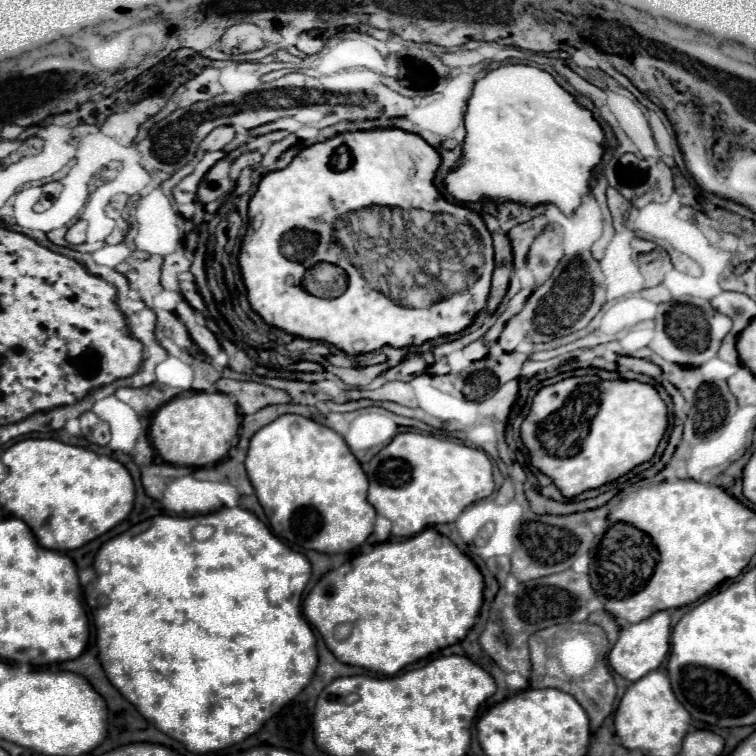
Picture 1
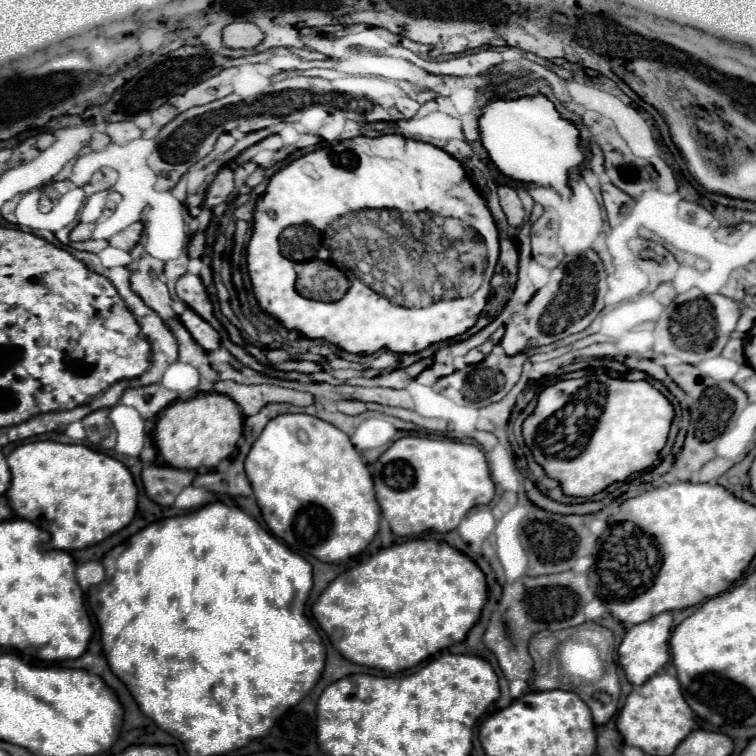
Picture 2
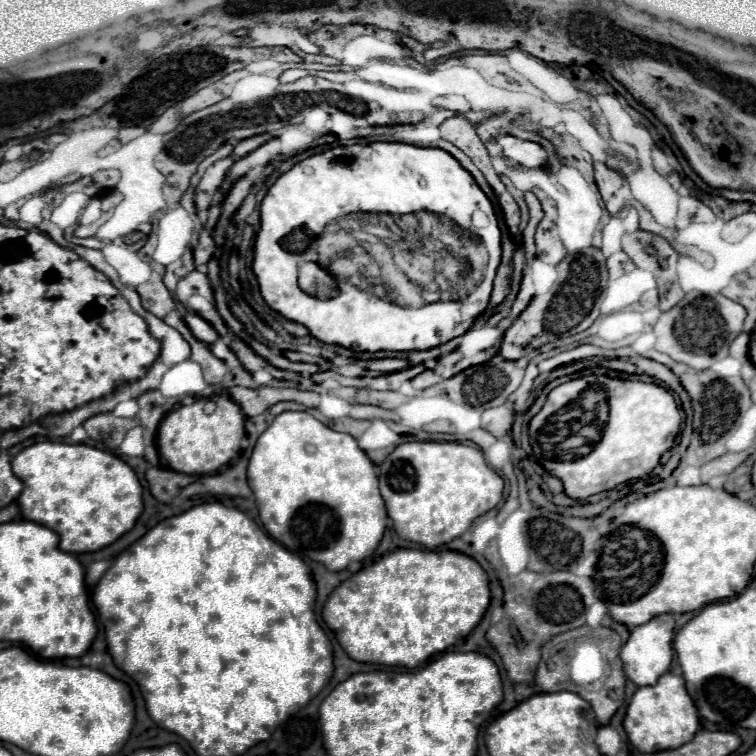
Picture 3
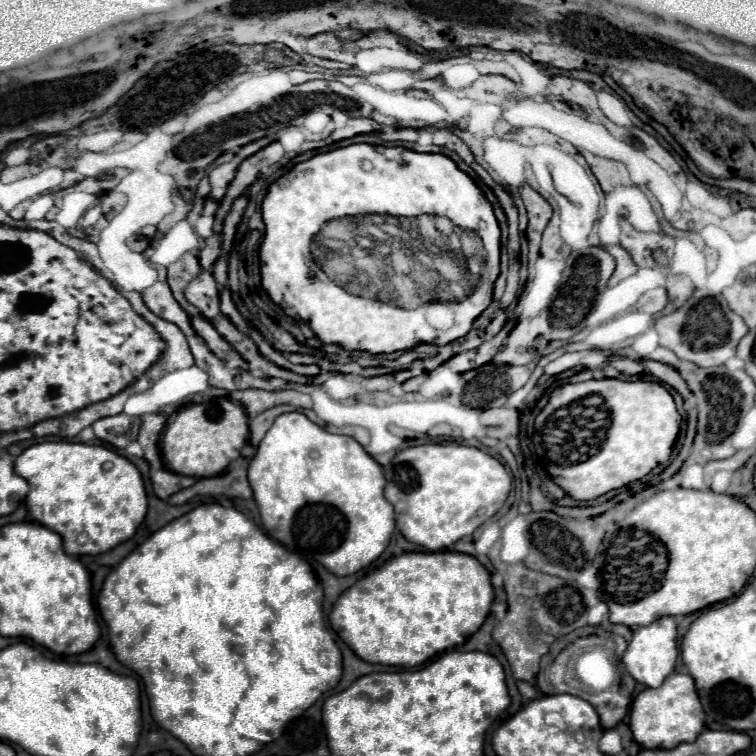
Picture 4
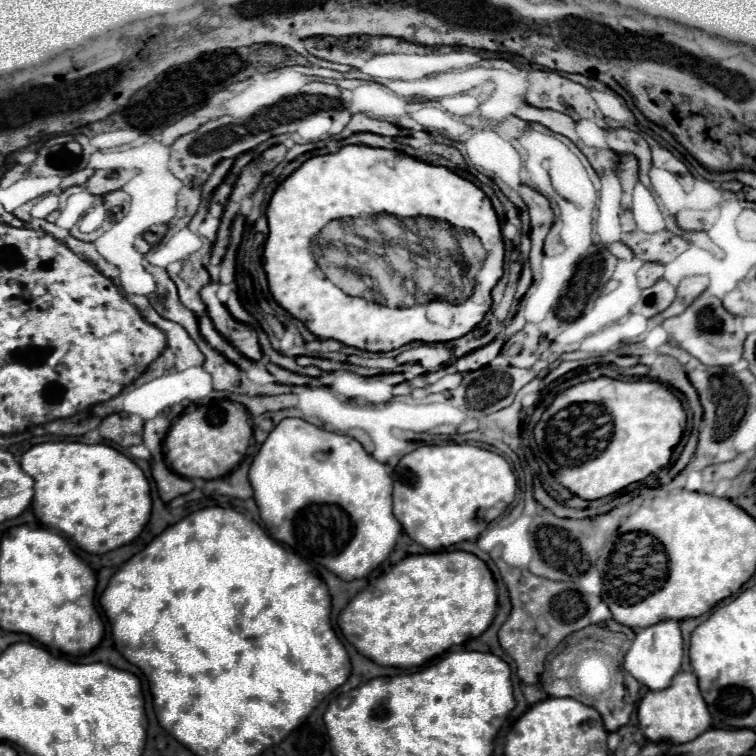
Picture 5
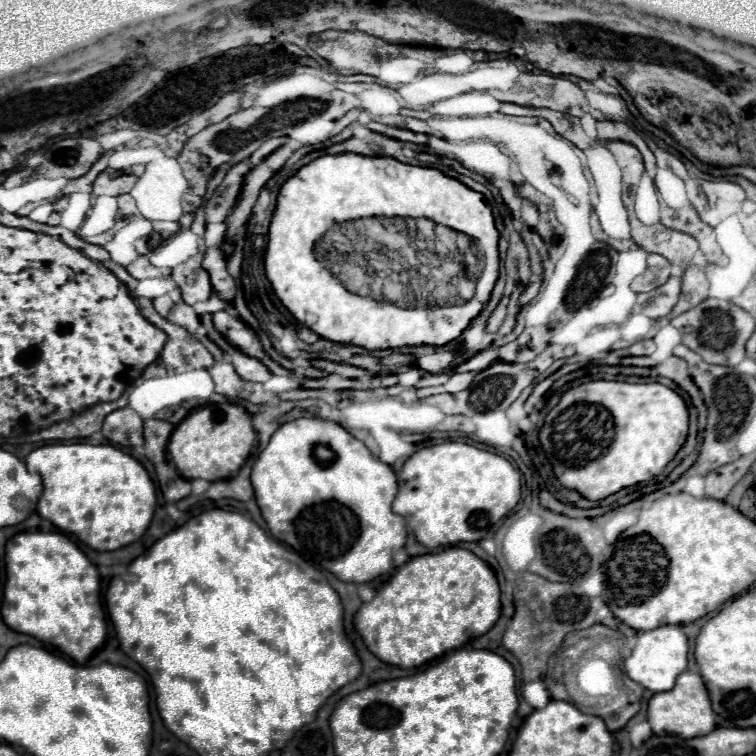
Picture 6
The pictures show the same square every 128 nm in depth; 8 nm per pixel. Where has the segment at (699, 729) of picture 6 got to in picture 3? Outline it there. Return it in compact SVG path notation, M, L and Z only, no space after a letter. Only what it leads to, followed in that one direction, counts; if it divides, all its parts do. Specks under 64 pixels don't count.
M662 674L654 686L638 688L626 708L624 716L624 730L628 740L640 752L656 752L656 750L672 750L688 740L698 732L700 718L692 698L684 688L684 678L676 674Z

